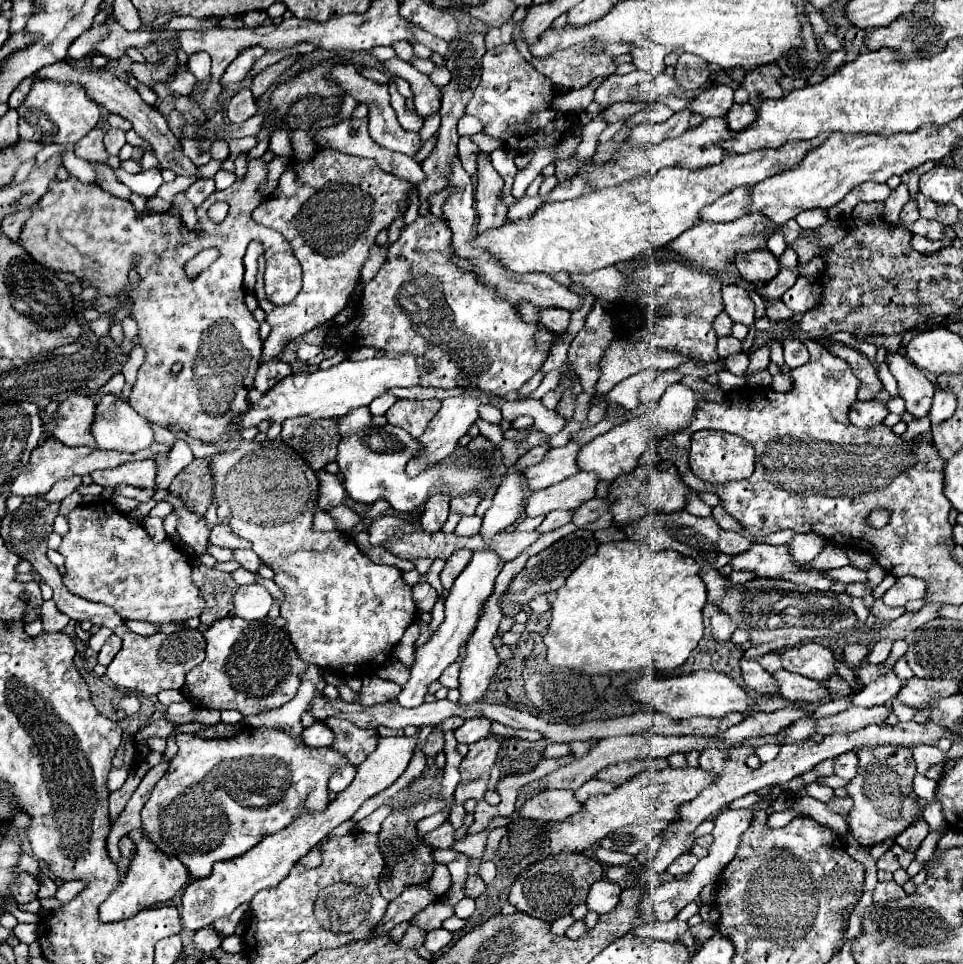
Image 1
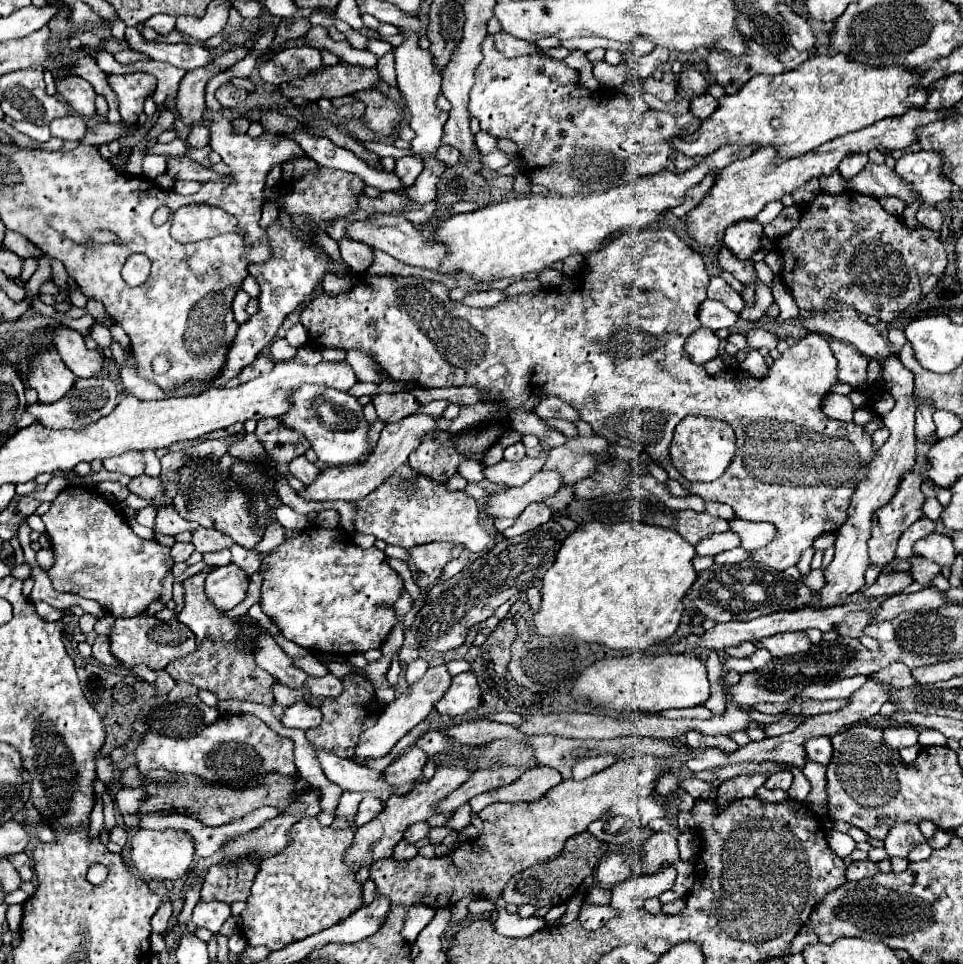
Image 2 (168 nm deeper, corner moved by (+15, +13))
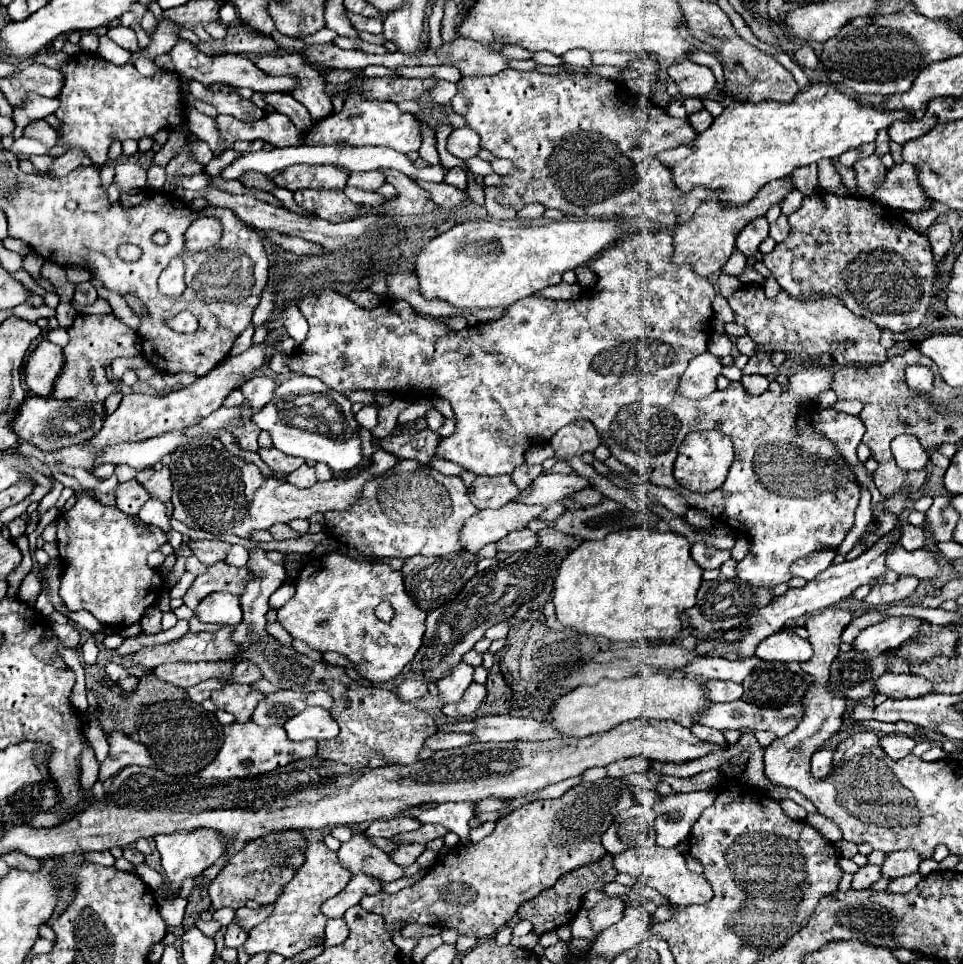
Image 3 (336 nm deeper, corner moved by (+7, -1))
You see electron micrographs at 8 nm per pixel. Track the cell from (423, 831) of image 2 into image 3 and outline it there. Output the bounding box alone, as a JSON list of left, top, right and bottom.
[389,844,425,868]

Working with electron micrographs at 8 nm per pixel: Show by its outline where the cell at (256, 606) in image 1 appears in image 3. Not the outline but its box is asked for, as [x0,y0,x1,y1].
[195,592,241,624]

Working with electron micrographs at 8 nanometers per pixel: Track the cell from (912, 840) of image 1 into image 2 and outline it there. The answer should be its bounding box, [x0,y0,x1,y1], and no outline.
[885,822,923,858]

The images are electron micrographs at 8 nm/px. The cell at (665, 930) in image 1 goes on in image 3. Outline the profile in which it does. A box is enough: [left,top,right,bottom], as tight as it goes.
[571,910,597,940]

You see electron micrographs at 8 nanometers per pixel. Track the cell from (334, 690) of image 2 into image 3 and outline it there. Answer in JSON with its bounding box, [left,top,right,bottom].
[251,690,333,726]

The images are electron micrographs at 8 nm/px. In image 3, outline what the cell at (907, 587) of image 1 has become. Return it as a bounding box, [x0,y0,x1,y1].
[865,576,917,608]

